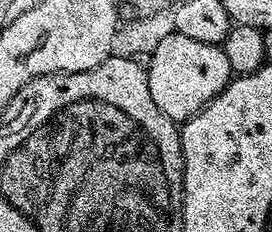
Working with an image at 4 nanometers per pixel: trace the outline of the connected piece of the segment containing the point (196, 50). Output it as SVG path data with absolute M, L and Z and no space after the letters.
M174 31L167 35L147 61L149 90L155 107L172 121L184 123L215 100L231 80L227 55L221 45L199 43L199 39L187 39L187 35Z

